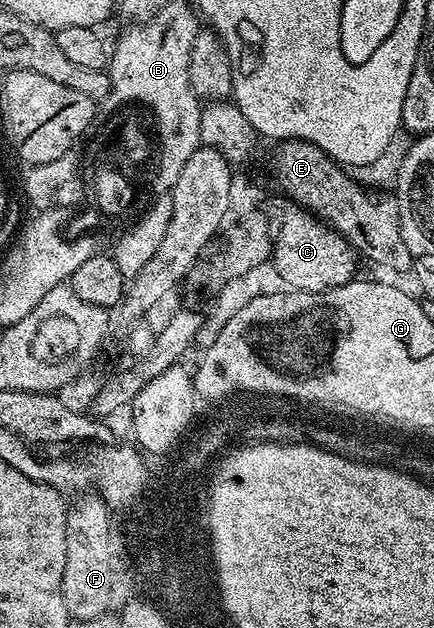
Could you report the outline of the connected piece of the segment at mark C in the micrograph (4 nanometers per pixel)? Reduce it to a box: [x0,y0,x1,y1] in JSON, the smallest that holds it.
[270,206,357,291]

